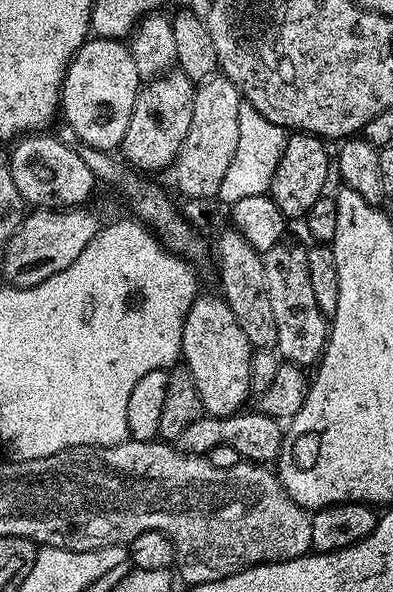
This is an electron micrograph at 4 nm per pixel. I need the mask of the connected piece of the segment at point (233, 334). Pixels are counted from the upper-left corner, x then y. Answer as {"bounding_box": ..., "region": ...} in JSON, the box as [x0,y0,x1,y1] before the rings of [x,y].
{"bounding_box":[182,296,252,417],"region":[[[197,296],[188,309],[182,327],[182,361],[198,387],[204,413],[210,417],[231,417],[245,408],[244,400],[252,393],[252,345],[238,327],[234,311],[223,296]]]}

